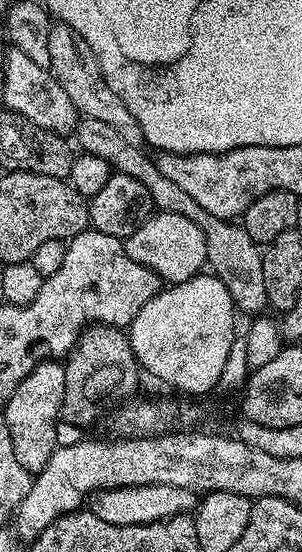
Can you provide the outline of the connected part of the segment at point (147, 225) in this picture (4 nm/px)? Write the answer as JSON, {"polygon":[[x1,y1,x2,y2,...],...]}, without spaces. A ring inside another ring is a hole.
{"polygon":[[154,211,132,231,124,244,136,263,156,271,156,275,170,285,184,283,207,268,208,243,204,239,204,231,184,215]]}

